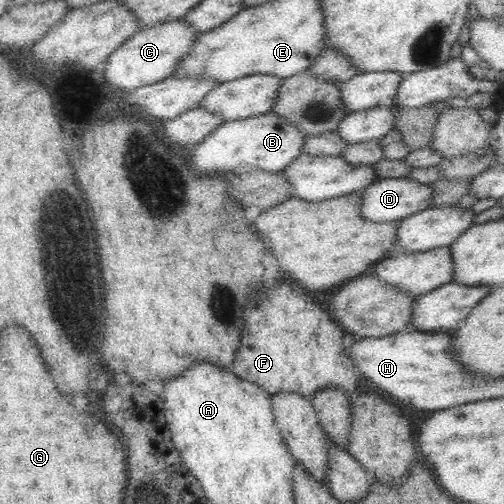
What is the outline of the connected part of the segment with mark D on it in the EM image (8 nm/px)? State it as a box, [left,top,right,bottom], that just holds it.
[360,178,431,222]

